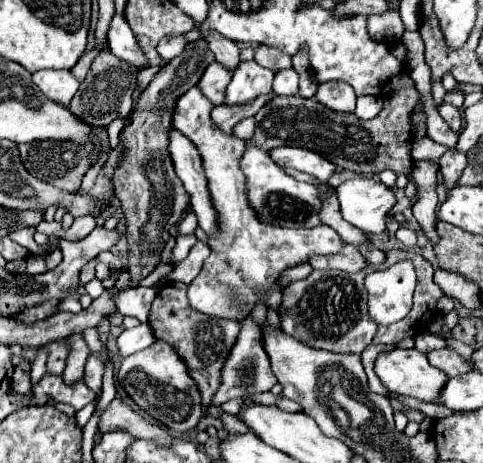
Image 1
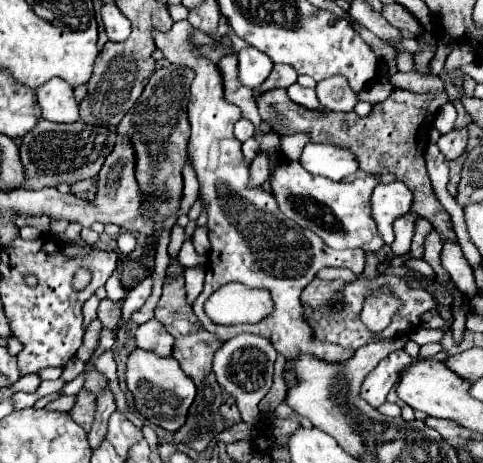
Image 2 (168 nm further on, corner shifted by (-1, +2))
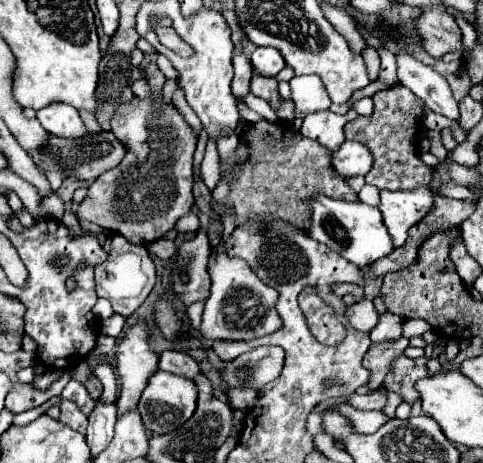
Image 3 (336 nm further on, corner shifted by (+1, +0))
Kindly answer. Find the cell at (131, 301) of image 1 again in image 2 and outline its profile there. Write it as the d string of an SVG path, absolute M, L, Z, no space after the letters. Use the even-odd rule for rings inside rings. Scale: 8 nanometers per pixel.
M148 320L146 324L138 326L136 330L136 342L144 350L152 350L158 356L170 356L172 354L172 344L174 338L166 332L166 328L158 320Z

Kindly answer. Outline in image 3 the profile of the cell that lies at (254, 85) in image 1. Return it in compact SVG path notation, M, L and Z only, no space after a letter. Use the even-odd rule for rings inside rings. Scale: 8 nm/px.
M256 48L250 60L256 74L262 76L276 76L286 66L282 54L276 48Z

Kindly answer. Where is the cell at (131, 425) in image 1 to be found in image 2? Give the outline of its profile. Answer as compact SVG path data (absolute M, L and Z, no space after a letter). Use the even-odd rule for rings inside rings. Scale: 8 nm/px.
M82 388L82 390L78 392L76 404L74 404L74 408L70 410L70 414L72 414L72 418L74 418L86 432L90 432L90 424L94 422L94 416L96 416L96 402L94 402L92 392L88 392L88 390Z

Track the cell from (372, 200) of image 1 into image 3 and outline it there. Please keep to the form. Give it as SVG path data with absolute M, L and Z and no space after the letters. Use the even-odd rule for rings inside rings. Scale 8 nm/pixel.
M418 186L414 190L382 190L380 212L384 224L394 240L394 246L402 246L408 238L408 230L418 224L434 208L434 192L430 186Z

